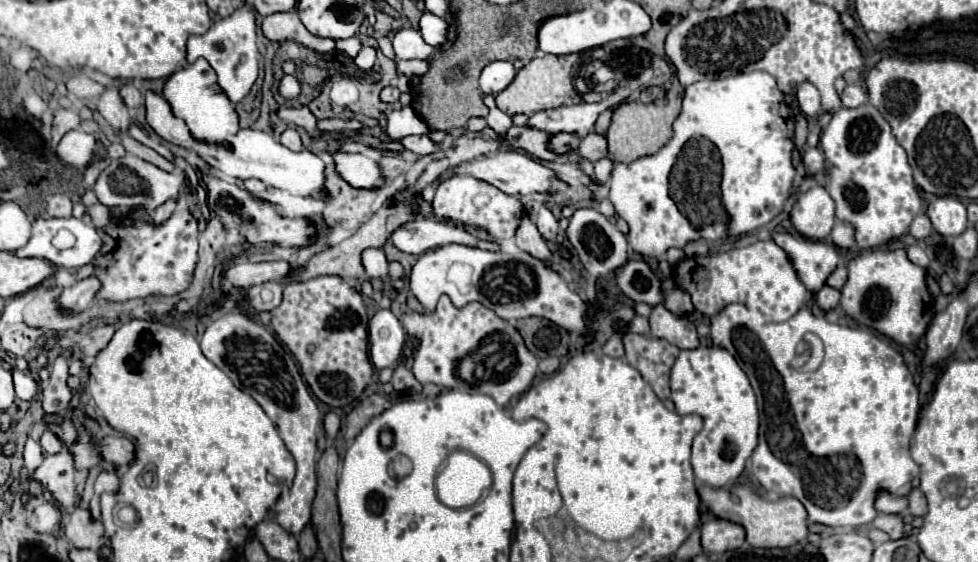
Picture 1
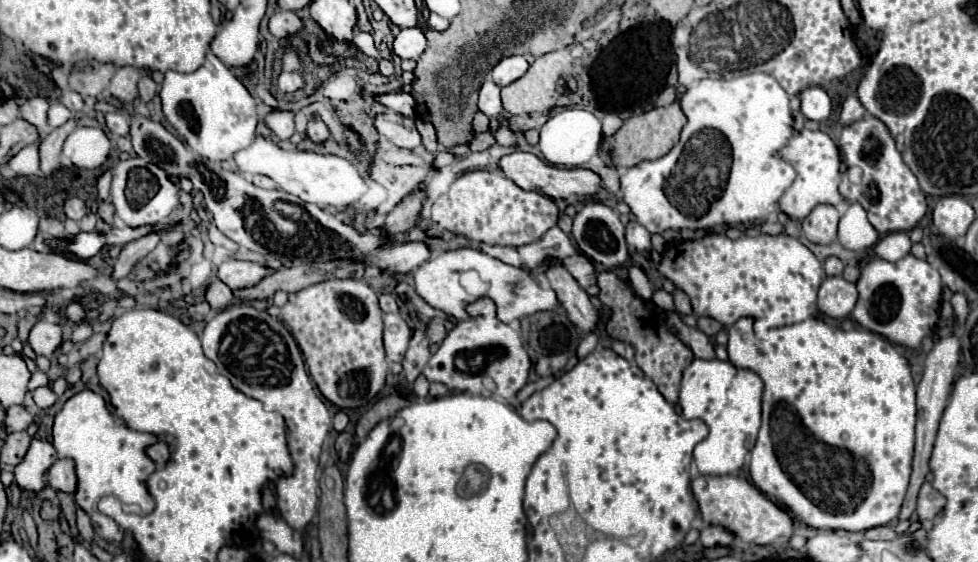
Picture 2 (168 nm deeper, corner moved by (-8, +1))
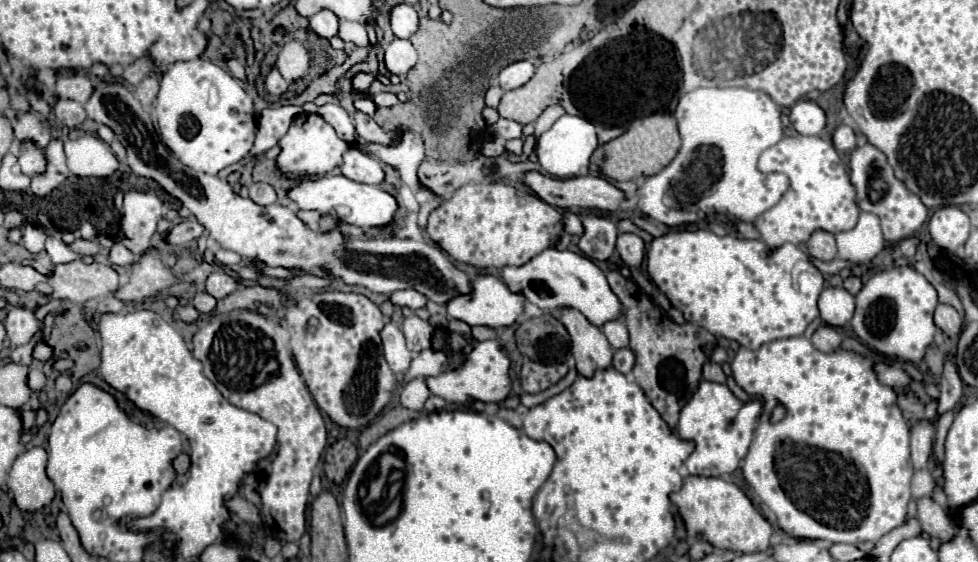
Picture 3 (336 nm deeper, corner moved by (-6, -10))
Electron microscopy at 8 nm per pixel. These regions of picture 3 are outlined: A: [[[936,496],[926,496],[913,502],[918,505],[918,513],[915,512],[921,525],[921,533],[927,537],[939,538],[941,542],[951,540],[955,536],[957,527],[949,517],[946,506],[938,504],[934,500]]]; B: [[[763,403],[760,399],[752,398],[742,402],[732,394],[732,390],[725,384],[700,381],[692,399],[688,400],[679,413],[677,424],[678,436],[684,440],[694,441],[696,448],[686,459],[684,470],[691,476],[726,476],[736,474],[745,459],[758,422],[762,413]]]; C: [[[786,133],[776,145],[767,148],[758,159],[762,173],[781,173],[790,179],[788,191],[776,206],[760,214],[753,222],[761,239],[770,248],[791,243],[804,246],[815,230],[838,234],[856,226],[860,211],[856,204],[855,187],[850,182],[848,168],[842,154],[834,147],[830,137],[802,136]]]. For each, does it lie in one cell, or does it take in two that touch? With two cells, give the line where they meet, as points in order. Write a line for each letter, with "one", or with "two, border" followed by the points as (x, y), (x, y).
A: one
B: one
C: one

